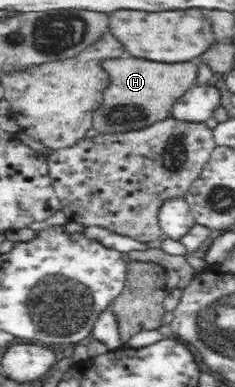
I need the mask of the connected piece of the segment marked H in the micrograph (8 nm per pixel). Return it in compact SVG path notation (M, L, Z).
M114 59L104 63L110 73L110 87L104 91L104 103L93 115L94 129L101 133L138 130L162 119L170 118L176 99L194 87L196 65L192 63L150 63L144 59Z

